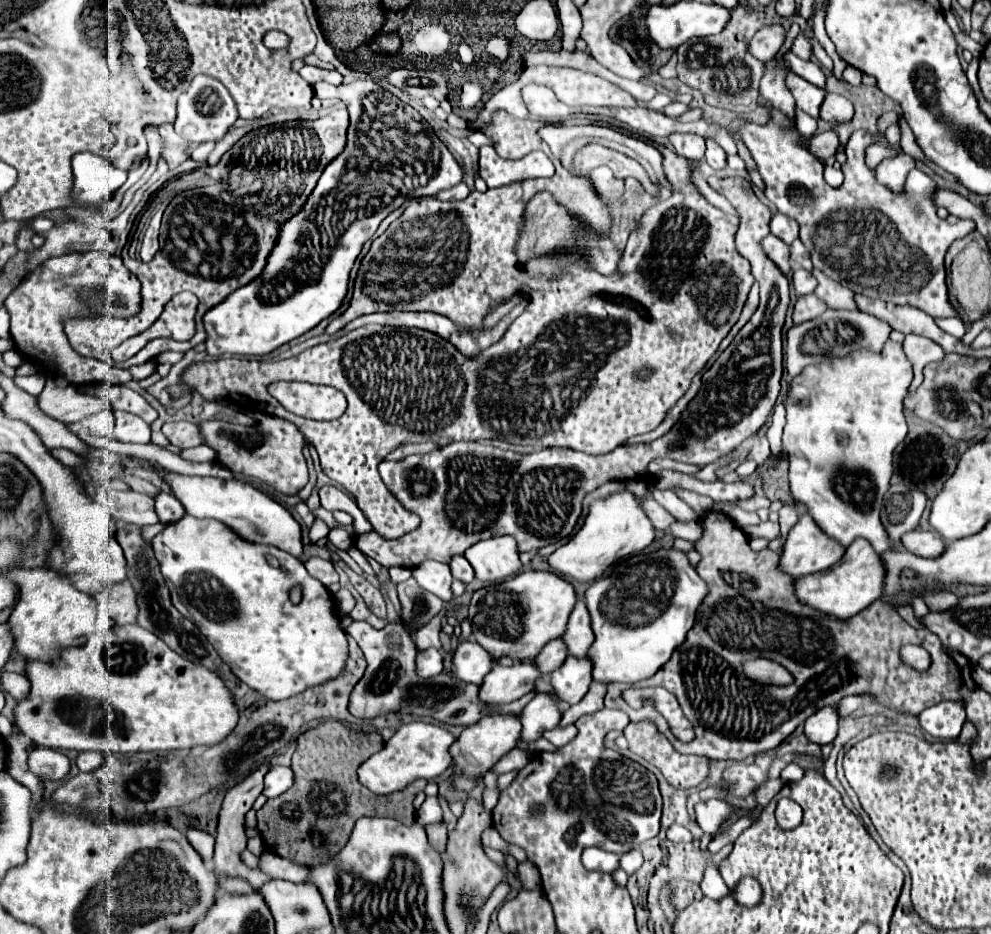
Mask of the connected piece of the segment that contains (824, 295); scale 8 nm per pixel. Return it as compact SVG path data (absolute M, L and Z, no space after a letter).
M814 269L812 271L814 277L818 279L818 287L814 291L814 295L818 299L822 299L830 309L848 309L848 311L854 311L858 309L856 307L856 301L854 301L854 293L842 285L838 285L836 281L828 279L822 271Z

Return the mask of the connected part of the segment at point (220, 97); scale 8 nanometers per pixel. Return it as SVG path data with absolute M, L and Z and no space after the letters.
M200 75L194 77L190 89L178 97L178 117L174 121L174 131L188 143L220 141L236 119L238 119L238 111L226 87L210 75Z

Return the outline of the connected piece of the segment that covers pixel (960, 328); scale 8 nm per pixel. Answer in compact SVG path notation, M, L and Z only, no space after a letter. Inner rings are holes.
M950 317L950 319L936 319L936 323L938 323L938 327L940 329L944 329L946 333L950 333L950 335L954 335L954 337L964 337L964 333L966 333L966 325L962 323L962 319L956 319L956 317Z

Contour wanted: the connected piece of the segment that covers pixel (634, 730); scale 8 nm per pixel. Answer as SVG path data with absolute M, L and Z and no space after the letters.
M638 721L638 723L630 723L626 729L624 729L624 737L628 739L628 745L630 745L630 751L644 757L648 763L656 765L662 775L666 777L666 781L680 789L680 787L694 787L696 781L702 781L706 775L708 775L708 759L706 757L696 757L696 755L682 755L678 753L670 741L654 727L652 721Z

